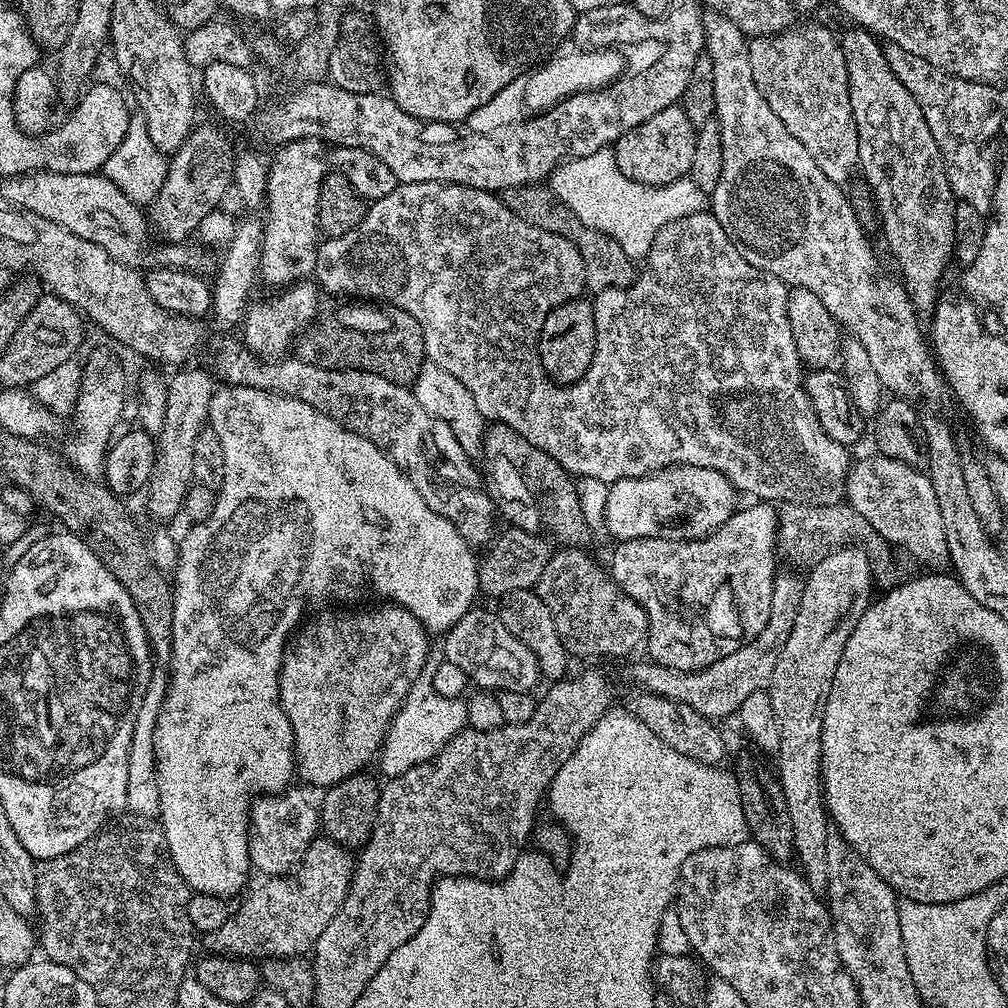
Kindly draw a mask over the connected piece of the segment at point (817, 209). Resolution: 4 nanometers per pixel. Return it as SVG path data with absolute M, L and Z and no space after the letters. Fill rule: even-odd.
M715 10L709 11L703 22L704 46L713 63L715 119L720 123L722 142L721 177L710 195L712 215L724 227L728 237L736 241L746 262L769 271L792 288L805 288L810 294L822 298L822 306L830 310L837 324L847 331L849 328L855 340L866 346L874 374L878 374L889 393L912 398L919 388L934 387L936 376L938 380L938 366L930 355L925 333L924 336L920 333L920 318L912 307L912 299L903 283L879 284L876 281L876 256L863 226L856 221L851 202L844 197L845 189L822 174L810 150L782 126L782 118L778 118L778 114L770 110L766 98L762 98L750 70L749 37L738 30L730 18Z

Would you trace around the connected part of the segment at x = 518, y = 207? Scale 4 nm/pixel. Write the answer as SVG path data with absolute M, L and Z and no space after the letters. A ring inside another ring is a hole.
M543 183L526 184L507 188L498 195L502 203L522 218L523 222L538 226L538 230L561 235L580 251L584 263L584 283L589 293L605 292L608 288L625 289L636 279L637 265L626 254L626 250L622 250L622 246L614 242L614 238L602 234L602 230L594 230L586 226L586 222L582 222L582 218L578 218L578 214L574 214L570 206L566 206L553 194L551 187Z

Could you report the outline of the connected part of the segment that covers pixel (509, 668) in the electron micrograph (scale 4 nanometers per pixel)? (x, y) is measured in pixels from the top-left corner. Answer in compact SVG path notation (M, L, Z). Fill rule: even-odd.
M481 606L473 607L453 628L448 629L444 640L444 656L449 665L462 670L477 689L518 691L531 693L536 680L541 679L540 667L534 654L500 620L495 611L487 612Z

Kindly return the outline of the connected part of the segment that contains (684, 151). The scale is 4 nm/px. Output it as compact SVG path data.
M680 106L658 110L654 118L646 118L642 126L616 139L614 155L618 170L622 170L622 174L626 174L626 178L634 182L642 182L655 188L673 184L675 180L683 180L689 175L694 160L697 131Z

